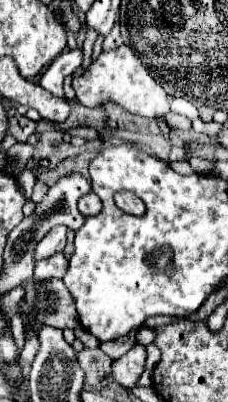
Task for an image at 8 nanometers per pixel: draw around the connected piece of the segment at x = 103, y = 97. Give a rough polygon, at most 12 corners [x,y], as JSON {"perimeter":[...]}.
{"perimeter":[[130,46],[102,52],[72,80],[78,102],[118,102],[154,118],[164,88]]}

